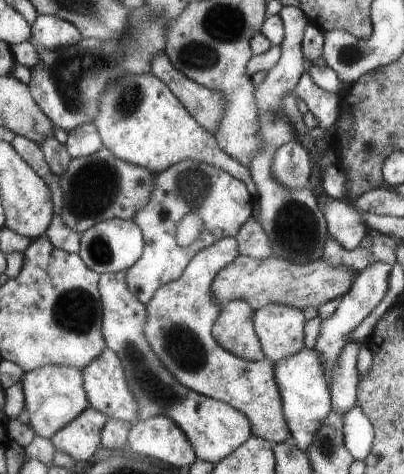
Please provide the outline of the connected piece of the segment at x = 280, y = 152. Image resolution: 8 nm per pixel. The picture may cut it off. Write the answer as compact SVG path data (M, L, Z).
M296 140L281 145L273 157L272 171L276 179L290 190L309 187L312 167L309 151Z

